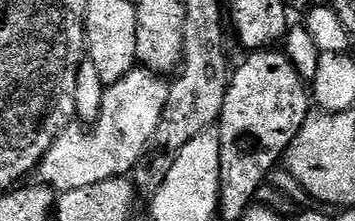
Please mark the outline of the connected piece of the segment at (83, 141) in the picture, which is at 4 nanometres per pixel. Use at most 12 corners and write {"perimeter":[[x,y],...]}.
{"perimeter":[[165,76],[105,90],[93,135],[63,131],[39,182],[63,193],[135,172],[162,121]]}

